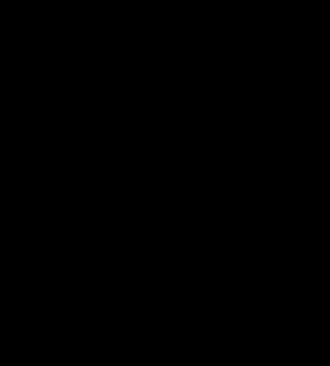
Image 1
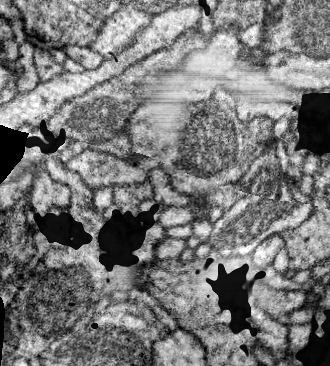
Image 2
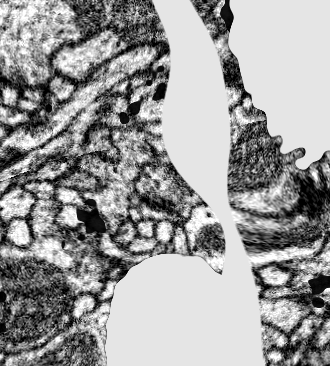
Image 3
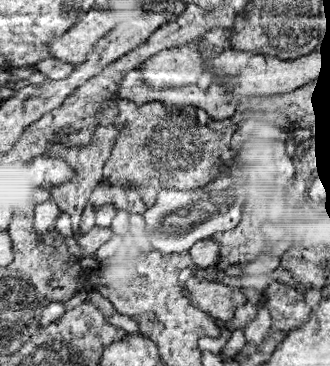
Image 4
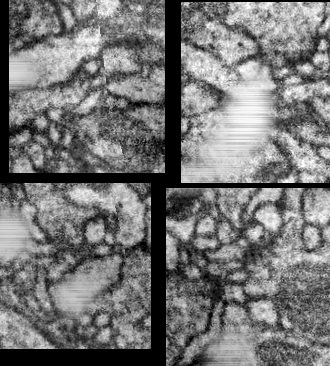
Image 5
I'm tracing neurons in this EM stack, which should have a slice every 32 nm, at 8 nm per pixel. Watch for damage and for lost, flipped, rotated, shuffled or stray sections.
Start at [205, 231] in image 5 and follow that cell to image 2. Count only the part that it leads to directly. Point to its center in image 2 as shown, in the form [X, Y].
[174, 218]

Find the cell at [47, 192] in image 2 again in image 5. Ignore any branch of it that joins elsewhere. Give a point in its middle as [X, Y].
[319, 203]

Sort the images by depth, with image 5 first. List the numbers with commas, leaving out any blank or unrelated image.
5, 3, 4, 2

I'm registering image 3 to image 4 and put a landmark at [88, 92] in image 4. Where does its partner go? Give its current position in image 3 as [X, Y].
[87, 118]

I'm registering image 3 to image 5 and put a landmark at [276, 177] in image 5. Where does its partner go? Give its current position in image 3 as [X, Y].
[75, 186]

